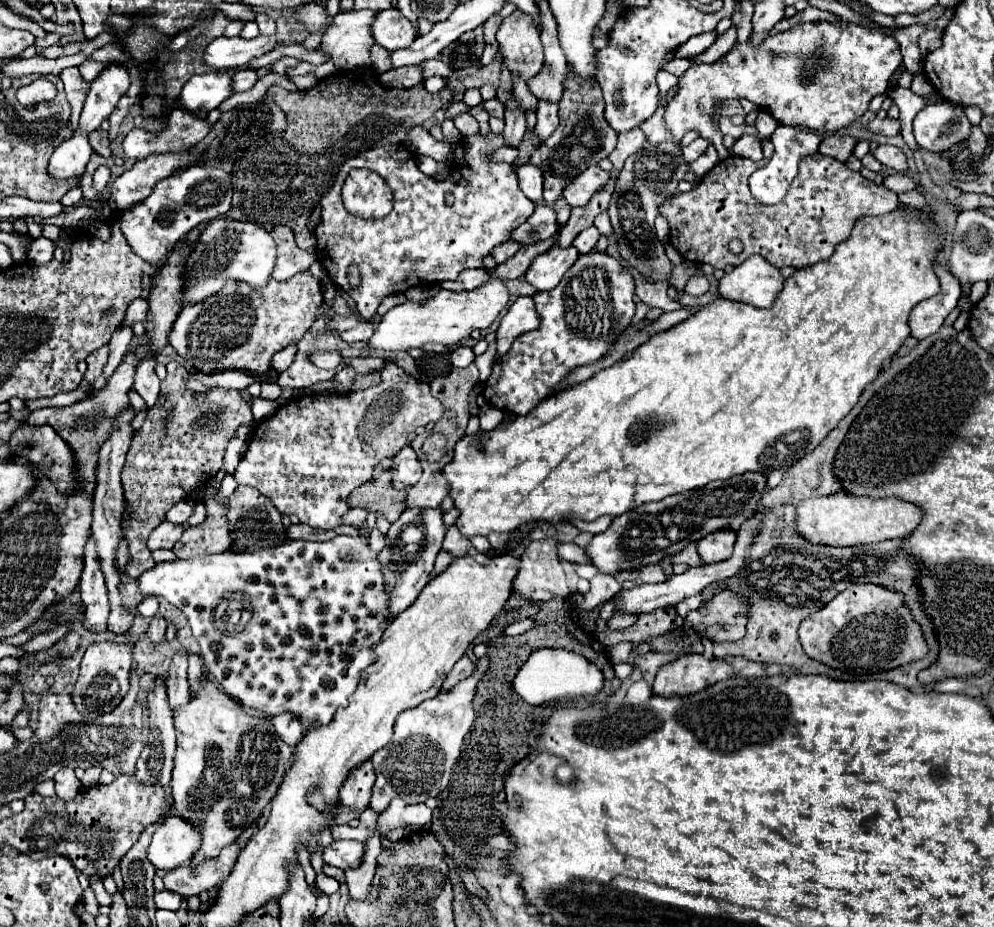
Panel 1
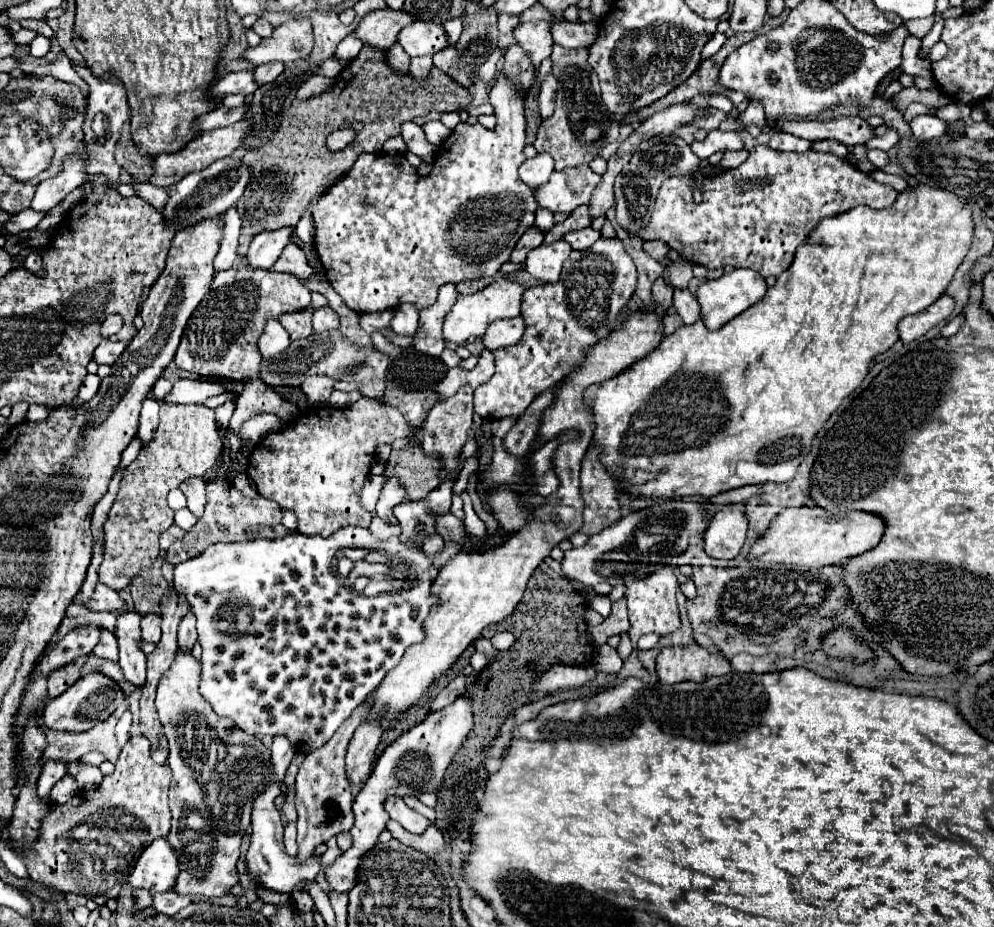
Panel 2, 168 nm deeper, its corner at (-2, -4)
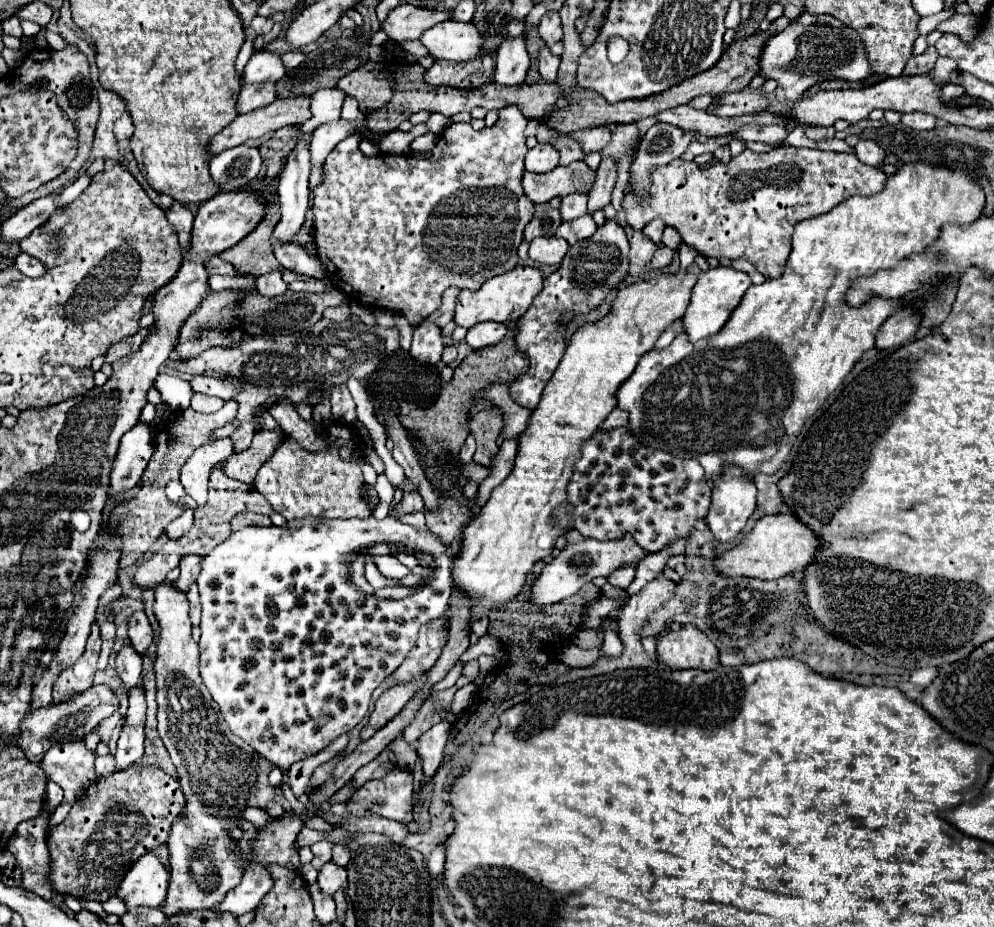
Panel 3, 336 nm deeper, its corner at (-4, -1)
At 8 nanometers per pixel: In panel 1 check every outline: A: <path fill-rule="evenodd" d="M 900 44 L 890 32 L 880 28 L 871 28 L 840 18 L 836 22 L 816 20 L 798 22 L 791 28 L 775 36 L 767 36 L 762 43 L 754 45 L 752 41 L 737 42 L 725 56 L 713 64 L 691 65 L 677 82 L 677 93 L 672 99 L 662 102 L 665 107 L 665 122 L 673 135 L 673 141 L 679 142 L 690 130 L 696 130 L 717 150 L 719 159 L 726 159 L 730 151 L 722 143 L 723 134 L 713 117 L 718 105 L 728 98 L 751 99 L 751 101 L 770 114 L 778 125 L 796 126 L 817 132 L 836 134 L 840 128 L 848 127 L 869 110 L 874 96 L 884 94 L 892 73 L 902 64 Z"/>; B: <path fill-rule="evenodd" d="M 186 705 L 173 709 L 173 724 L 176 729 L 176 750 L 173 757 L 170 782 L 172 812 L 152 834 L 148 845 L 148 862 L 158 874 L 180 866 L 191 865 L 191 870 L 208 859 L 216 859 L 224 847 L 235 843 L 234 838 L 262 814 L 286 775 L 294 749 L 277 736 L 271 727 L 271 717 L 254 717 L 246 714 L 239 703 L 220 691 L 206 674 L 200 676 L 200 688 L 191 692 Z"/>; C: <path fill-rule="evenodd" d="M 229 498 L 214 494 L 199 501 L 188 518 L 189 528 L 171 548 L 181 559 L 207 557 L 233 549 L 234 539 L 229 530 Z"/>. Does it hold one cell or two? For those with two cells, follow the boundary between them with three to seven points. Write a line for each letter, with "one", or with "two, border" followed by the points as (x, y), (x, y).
A: one
B: two, border (173, 813), (190, 821), (200, 829), (200, 843), (191, 856), (190, 863)
C: two, border (205, 501), (204, 519), (199, 524), (190, 526)

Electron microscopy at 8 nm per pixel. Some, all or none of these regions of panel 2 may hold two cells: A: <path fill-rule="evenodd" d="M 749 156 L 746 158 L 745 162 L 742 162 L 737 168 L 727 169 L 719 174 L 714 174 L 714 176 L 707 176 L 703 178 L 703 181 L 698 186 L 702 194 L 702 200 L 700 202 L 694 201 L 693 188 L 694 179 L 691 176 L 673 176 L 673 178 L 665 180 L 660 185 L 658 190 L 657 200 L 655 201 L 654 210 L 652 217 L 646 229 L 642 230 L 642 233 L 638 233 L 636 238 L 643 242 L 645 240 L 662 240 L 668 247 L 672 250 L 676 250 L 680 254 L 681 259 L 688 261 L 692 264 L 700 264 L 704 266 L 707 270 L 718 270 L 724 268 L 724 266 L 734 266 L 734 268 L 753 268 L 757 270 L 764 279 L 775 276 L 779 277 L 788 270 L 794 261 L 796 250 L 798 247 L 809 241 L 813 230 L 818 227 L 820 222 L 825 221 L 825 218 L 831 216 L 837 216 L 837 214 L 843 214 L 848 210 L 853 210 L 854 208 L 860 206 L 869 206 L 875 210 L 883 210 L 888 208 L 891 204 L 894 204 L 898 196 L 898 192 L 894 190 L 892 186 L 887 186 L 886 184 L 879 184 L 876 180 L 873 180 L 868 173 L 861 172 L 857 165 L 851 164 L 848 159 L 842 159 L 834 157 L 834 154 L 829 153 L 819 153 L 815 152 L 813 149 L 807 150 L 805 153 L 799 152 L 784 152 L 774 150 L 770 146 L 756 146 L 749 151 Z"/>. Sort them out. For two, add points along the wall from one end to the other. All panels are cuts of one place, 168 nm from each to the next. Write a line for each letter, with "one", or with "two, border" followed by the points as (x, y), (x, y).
A: one

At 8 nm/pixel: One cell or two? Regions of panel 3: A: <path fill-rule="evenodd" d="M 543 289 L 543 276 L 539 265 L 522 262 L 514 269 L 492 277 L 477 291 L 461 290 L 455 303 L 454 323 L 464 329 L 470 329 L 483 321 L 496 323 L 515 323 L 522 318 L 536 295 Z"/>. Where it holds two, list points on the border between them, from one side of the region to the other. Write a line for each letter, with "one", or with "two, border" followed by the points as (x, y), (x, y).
A: one

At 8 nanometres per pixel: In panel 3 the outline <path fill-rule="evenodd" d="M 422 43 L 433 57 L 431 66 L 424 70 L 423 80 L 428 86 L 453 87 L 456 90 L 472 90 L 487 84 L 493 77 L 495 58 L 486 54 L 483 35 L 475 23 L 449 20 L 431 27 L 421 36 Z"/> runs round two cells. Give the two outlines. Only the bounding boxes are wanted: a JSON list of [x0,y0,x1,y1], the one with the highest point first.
[[421,22,486,62],[423,53,495,90]]

